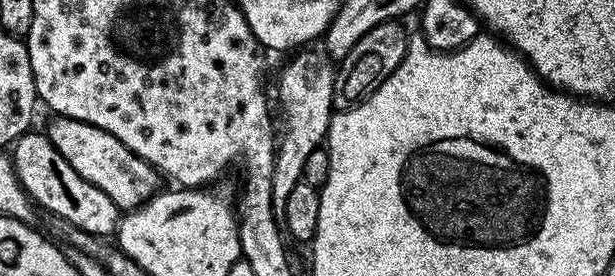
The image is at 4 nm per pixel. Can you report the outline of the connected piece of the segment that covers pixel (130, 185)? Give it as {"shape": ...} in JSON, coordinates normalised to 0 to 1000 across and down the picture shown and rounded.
{"shape":[[[86,420],[81,431],[76,467],[80,518],[96,551],[96,565],[102,565],[102,580],[109,580],[109,594],[115,594],[115,609],[122,609],[122,623],[128,623],[128,638],[135,638],[135,652],[154,667],[161,696],[174,696],[192,764],[221,761],[257,699],[255,620],[187,507],[187,493],[120,428]]]}

